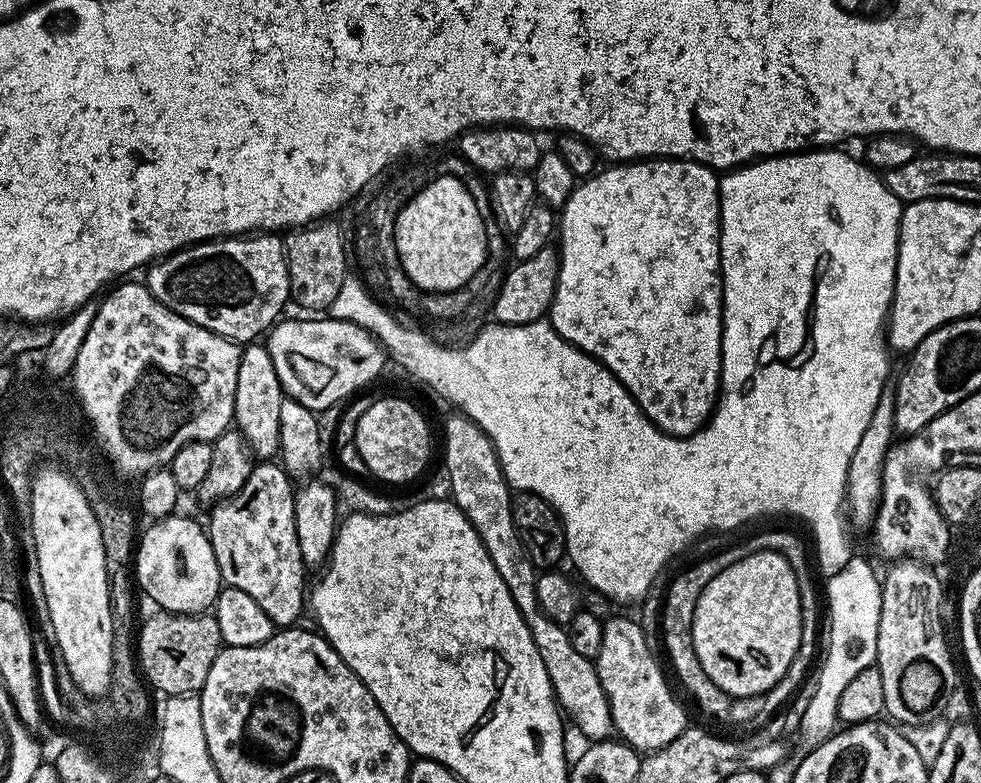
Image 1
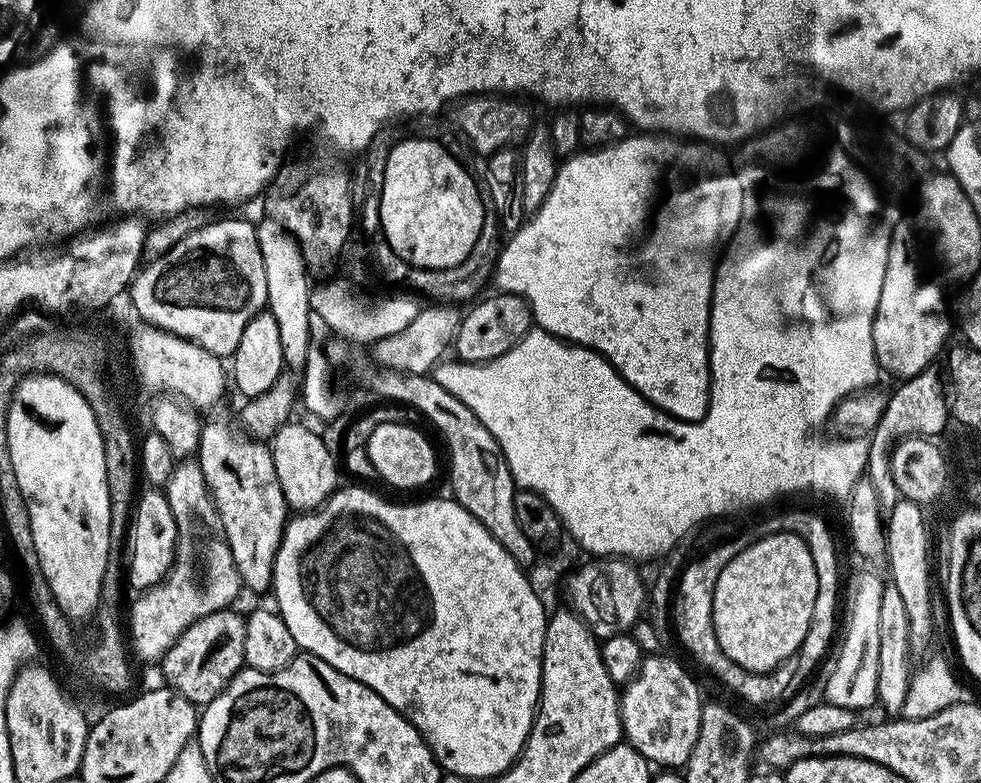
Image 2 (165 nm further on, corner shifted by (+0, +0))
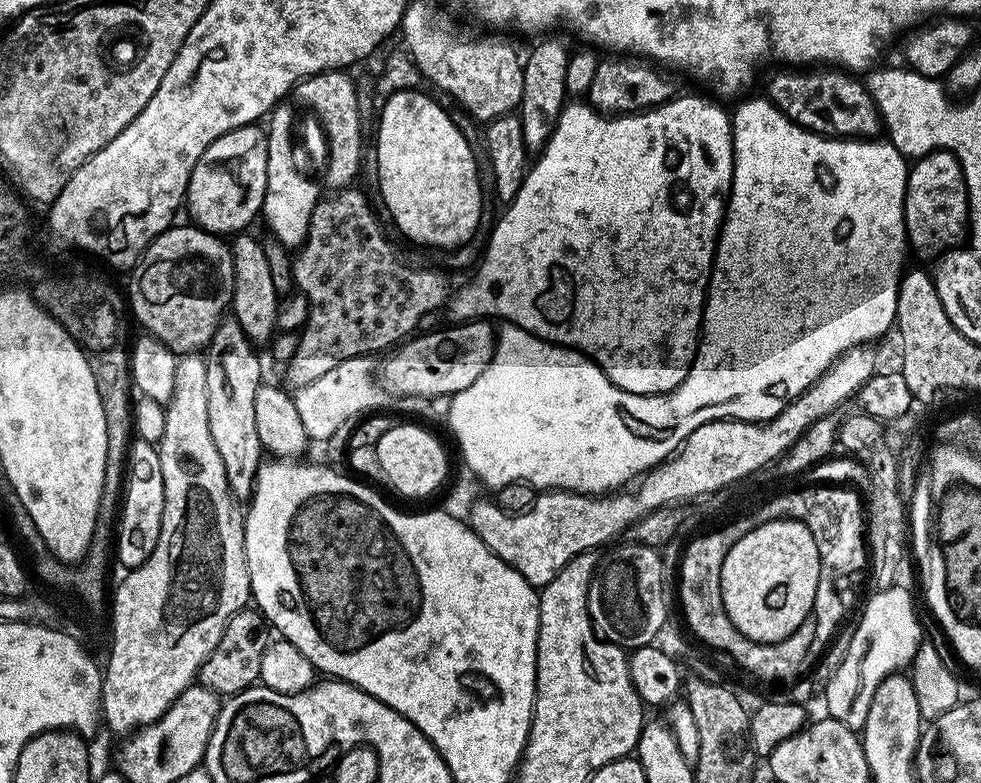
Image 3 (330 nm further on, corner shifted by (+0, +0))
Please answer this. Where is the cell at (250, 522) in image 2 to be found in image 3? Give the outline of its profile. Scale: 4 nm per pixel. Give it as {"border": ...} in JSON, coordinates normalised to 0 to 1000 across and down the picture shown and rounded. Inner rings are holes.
{"border":[[[240,406],[225,409],[224,415],[218,421],[216,434],[210,441],[210,534],[214,534],[214,559],[218,559],[218,570],[222,570],[222,581],[226,584],[226,595],[230,595],[232,623],[245,641],[256,635],[267,591],[263,544],[259,539],[259,503],[267,489],[265,460],[261,456],[260,448],[262,450],[262,446],[253,433],[251,421],[243,416]]]}

